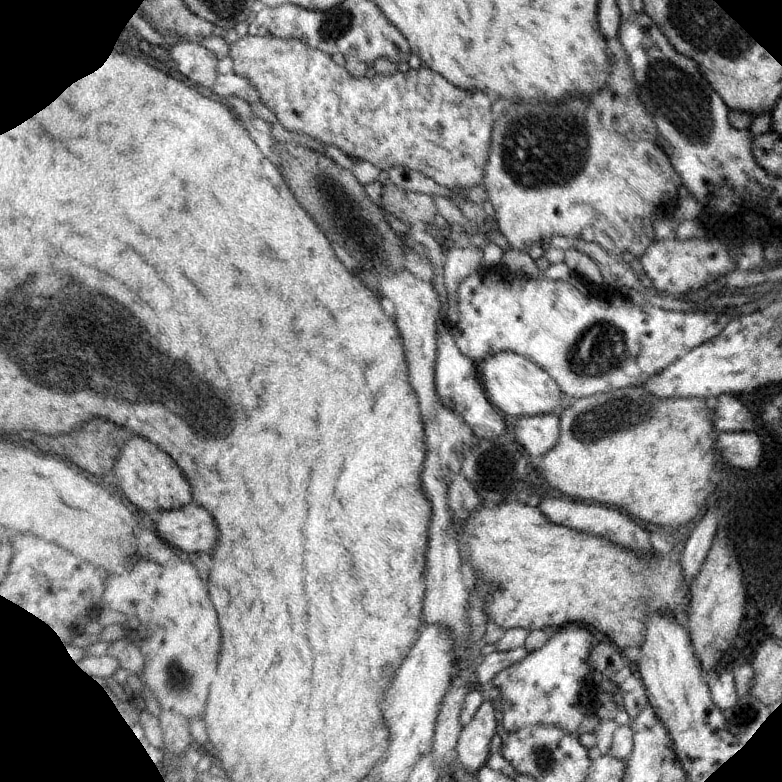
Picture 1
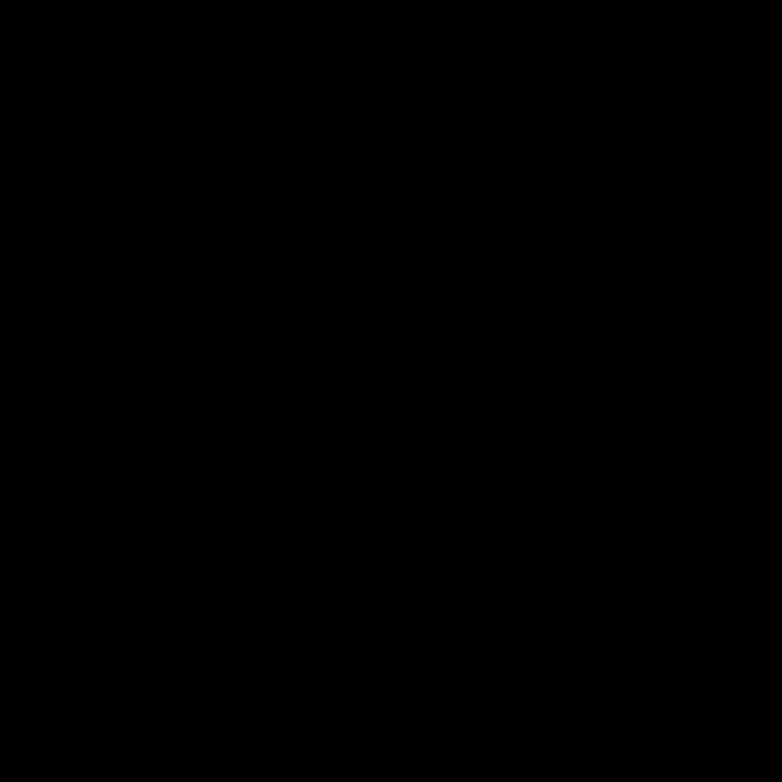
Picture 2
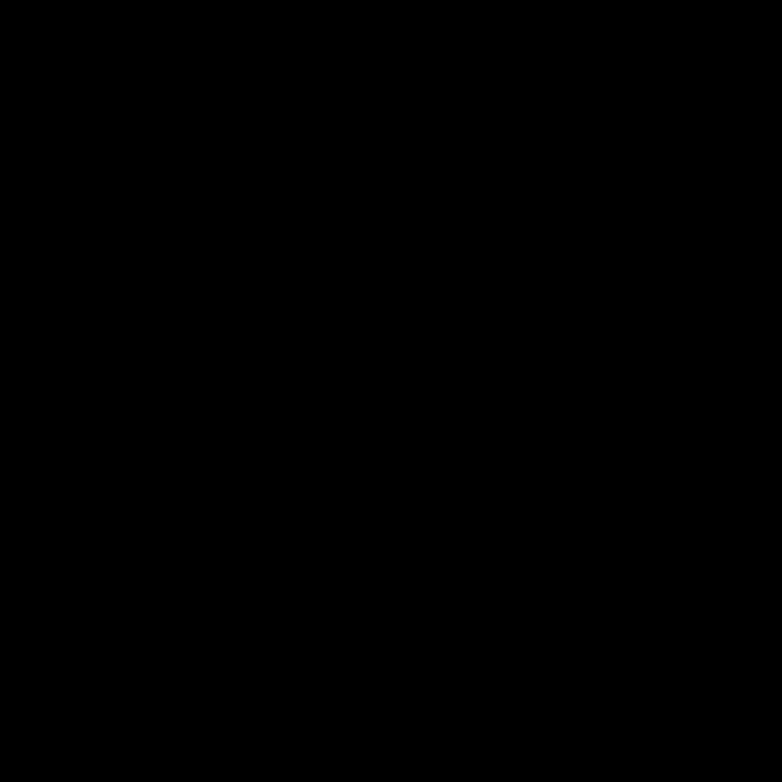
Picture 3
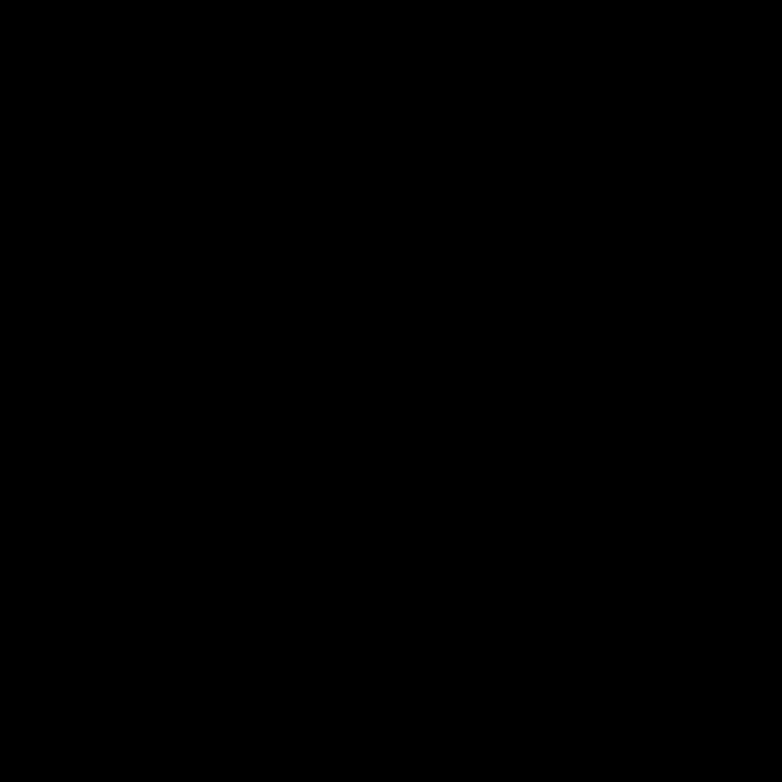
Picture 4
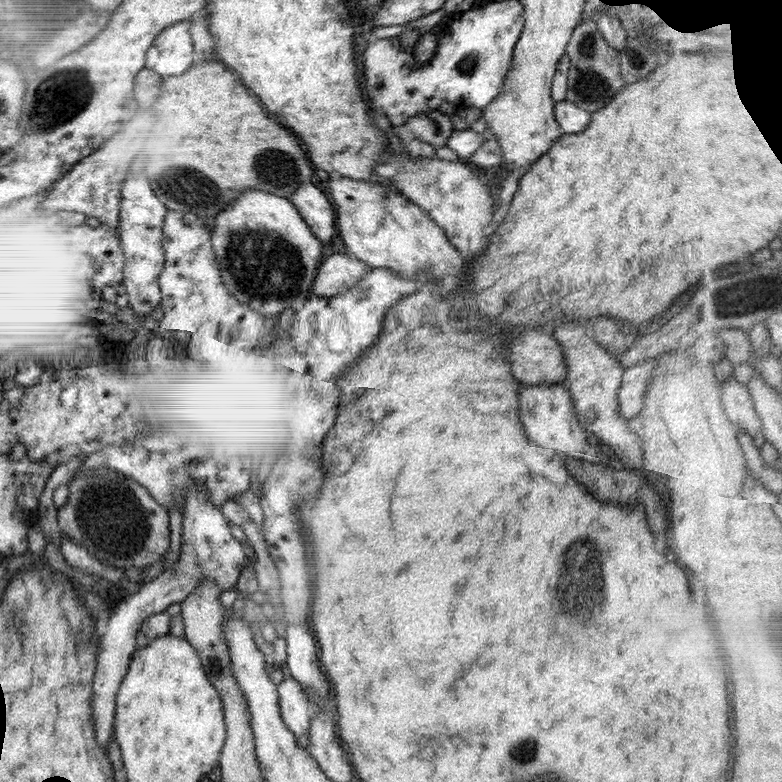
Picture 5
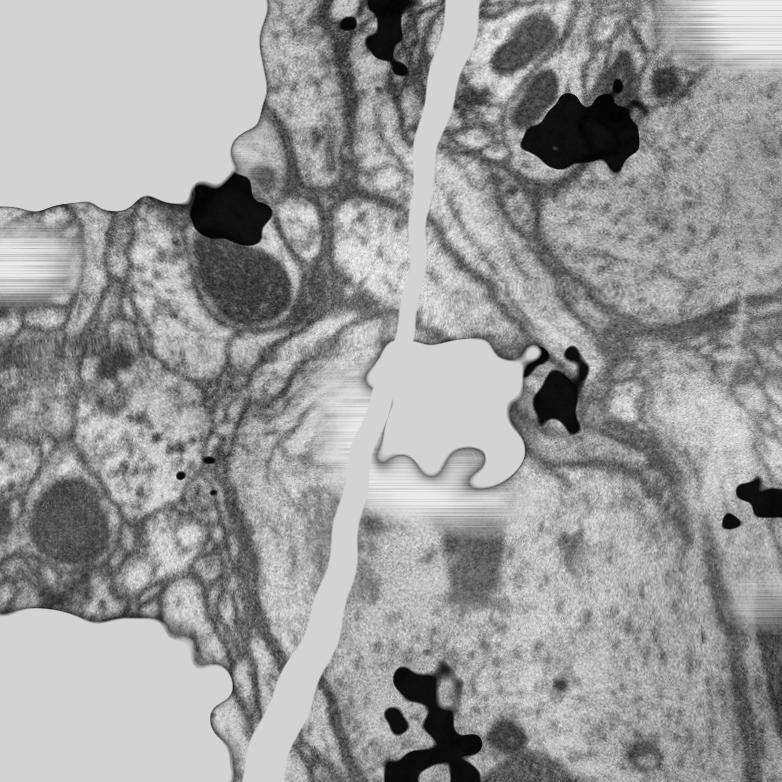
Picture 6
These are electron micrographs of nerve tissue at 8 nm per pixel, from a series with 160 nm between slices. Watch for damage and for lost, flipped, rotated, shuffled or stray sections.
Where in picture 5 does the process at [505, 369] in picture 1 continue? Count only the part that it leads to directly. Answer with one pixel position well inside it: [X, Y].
[267, 251]

